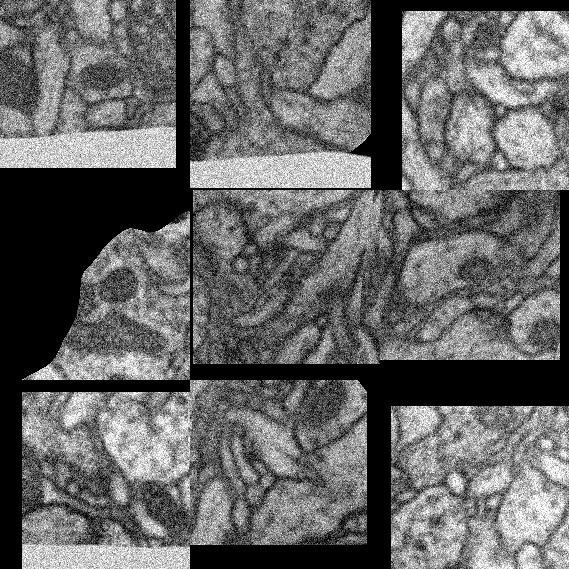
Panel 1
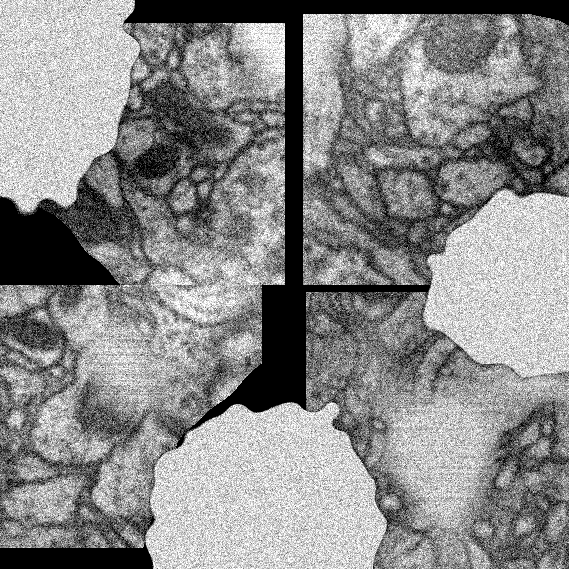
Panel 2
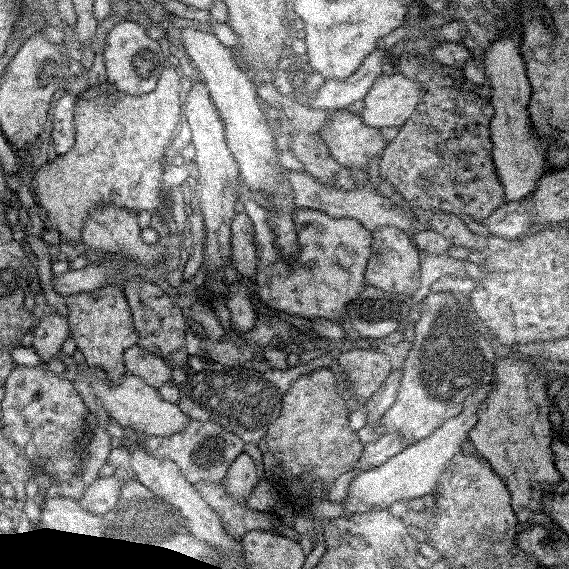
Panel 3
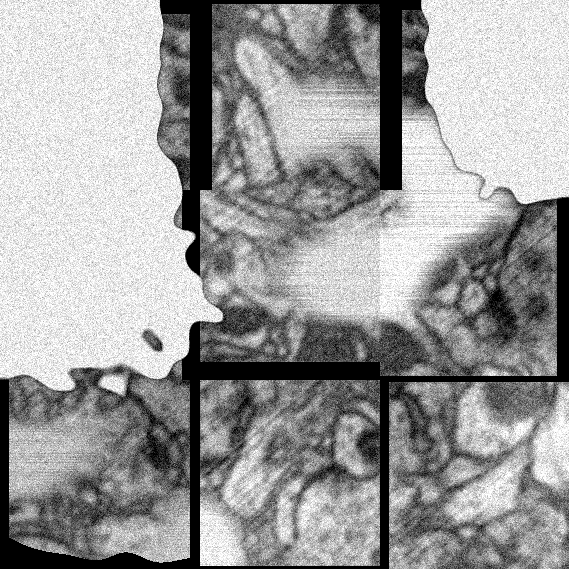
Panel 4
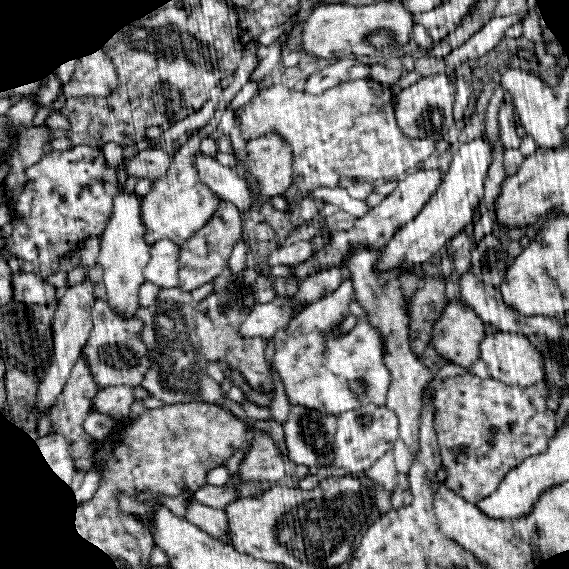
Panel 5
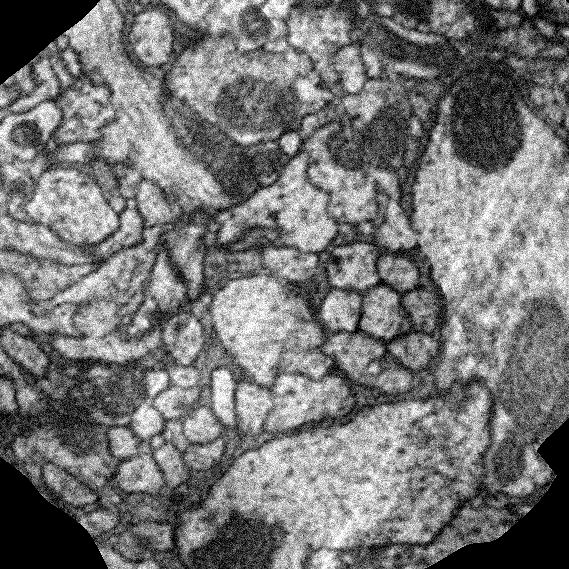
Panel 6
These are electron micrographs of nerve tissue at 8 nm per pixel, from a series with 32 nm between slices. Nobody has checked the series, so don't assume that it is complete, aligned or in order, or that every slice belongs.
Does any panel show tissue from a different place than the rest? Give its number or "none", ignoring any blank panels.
6

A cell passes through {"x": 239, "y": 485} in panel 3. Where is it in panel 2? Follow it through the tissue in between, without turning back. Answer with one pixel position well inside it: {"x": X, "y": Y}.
{"x": 183, "y": 197}

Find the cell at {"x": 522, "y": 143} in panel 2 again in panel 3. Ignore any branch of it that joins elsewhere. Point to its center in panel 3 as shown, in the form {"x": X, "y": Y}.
{"x": 455, "y": 55}

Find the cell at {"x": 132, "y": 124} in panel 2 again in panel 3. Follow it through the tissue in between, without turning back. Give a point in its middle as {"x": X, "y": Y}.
{"x": 203, "y": 453}

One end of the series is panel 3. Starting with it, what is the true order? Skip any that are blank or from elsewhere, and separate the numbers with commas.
3, 1, 5, 4, 2

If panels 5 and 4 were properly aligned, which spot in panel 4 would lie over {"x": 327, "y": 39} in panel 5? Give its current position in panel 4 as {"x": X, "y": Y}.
{"x": 251, "y": 499}

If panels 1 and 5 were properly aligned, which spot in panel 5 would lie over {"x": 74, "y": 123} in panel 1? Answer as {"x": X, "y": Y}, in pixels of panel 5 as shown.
{"x": 76, "y": 402}

